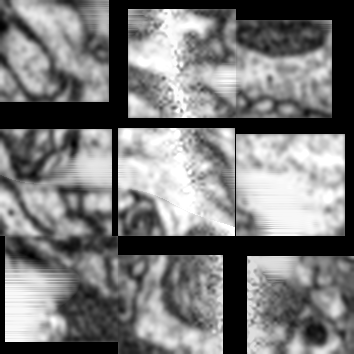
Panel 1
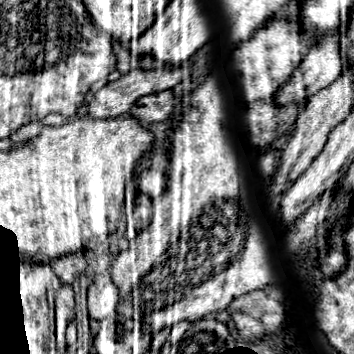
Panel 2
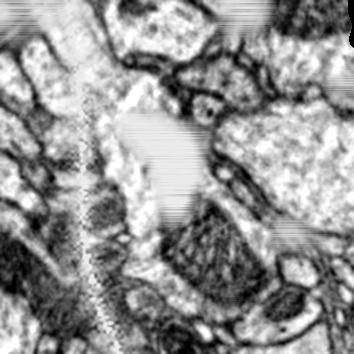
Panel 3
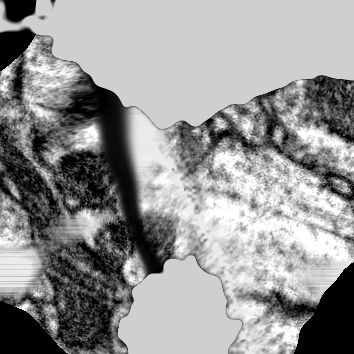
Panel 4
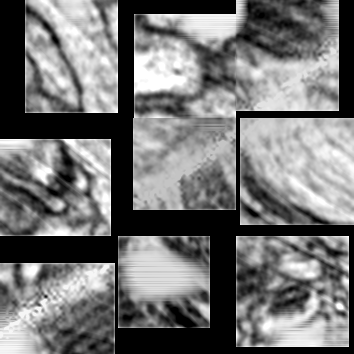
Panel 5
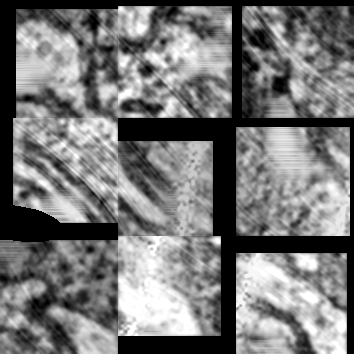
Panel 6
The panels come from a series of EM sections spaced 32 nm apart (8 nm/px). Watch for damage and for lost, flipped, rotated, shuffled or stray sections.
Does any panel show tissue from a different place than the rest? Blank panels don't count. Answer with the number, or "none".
6

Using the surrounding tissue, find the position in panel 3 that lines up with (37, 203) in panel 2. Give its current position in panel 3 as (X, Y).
(344, 192)

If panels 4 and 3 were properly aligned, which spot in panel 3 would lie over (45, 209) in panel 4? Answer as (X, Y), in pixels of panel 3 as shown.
(44, 291)

